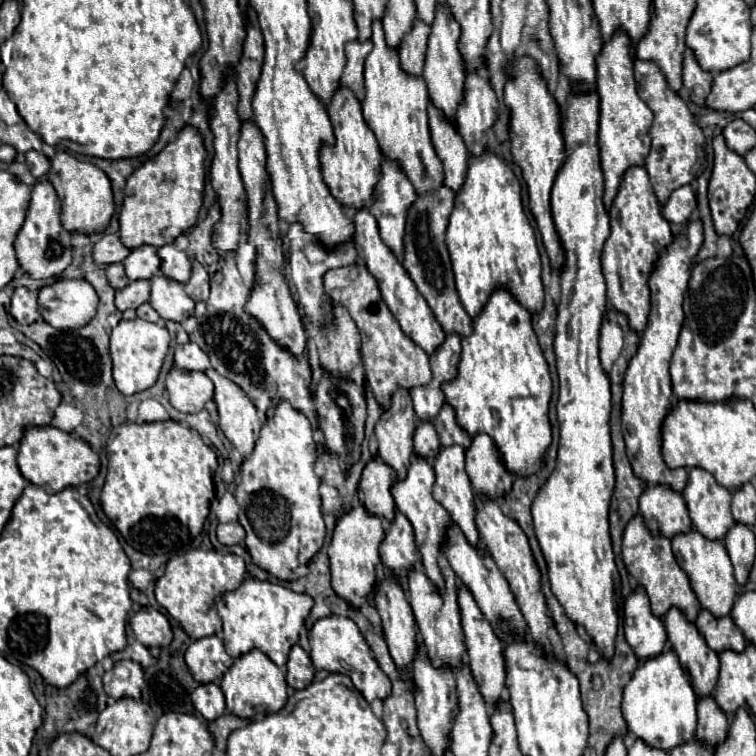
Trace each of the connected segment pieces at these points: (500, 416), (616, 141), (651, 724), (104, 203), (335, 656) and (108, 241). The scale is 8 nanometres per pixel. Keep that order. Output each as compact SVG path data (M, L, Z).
M499 287L487 299L481 313L473 319L473 333L463 337L461 345L463 351L459 359L457 377L441 385L447 403L457 413L457 423L469 435L489 433L503 457L505 467L513 475L521 473L521 469L529 469L529 465L537 465L537 469L541 469L541 453L545 453L545 447L551 445L551 425L547 417L551 399L551 377L531 325L531 313L507 289Z
M617 31L609 43L603 45L597 57L597 95L599 95L599 151L601 151L601 169L605 175L605 193L603 203L609 211L613 199L619 191L621 179L629 167L643 167L645 157L651 149L649 127L653 121L653 111L637 95L637 85L633 79L633 61L631 61L631 41L623 31Z
M665 649L659 657L641 661L633 673L623 693L623 719L627 721L627 729L649 747L671 751L695 737L695 705L697 697L677 661L677 655L671 649Z
M57 151L51 159L51 169L47 179L53 183L59 199L61 199L61 223L67 231L79 233L103 233L115 213L111 181L109 177L95 167L93 163L79 161L75 156L66 151Z
M329 615L319 619L311 631L309 631L309 645L311 645L311 661L315 669L325 669L331 673L343 673L349 675L353 685L363 693L363 697L371 703L373 699L385 699L391 689L389 677L381 671L379 663L373 657L373 651L369 649L365 637L361 635L357 623L343 615Z
M115 233L115 235L103 235L103 237L95 243L95 247L93 247L93 259L95 259L95 263L99 263L99 265L119 263L119 261L123 261L129 253L131 253L131 249L127 249L127 247L121 243L121 239L119 239L117 233Z

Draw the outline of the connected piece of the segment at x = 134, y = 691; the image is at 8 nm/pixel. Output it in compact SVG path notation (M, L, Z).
M117 661L115 667L103 675L103 685L105 693L113 699L141 699L141 689L145 685L143 667L135 661Z

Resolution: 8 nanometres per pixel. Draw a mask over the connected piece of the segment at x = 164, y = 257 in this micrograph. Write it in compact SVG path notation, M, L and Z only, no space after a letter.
M175 243L159 247L161 257L161 273L169 279L175 279L179 283L187 283L191 277L191 261L189 257L175 247Z

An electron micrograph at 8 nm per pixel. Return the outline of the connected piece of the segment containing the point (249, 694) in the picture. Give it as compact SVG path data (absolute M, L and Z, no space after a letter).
M253 649L237 657L229 667L229 671L223 675L219 687L225 693L227 709L247 719L257 719L263 715L277 713L287 701L285 671L281 671L281 667L277 667L273 661L269 661L269 657L265 657L265 653L261 653L259 649Z

